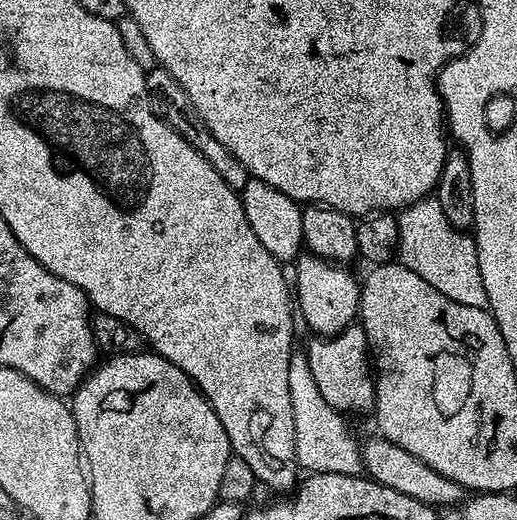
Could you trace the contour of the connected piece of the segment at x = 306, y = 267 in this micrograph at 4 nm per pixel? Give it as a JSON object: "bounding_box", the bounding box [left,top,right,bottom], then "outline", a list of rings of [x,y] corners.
{"bounding_box":[293,252,363,338],"outline":[[[306,252],[297,259],[296,280],[293,289],[296,291],[296,310],[306,321],[311,335],[319,338],[331,338],[348,327],[355,325],[360,314],[360,299],[363,287],[354,279],[354,274],[345,265],[330,262],[326,258]]]}

